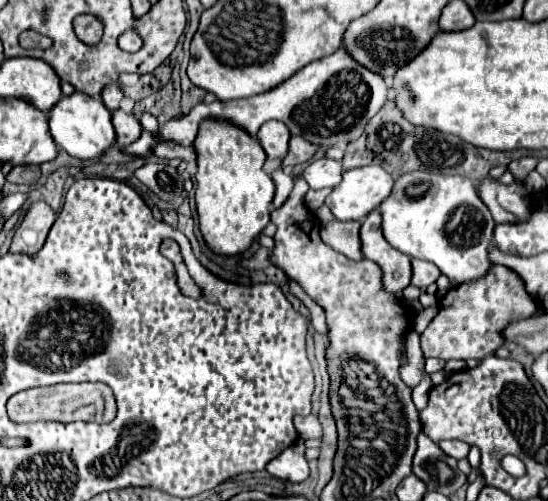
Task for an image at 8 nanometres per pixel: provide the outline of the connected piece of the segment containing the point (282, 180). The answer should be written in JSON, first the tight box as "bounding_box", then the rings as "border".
{"bounding_box":[271,166,293,208],"border":[[[277,166],[277,168],[273,170],[271,178],[273,178],[275,186],[277,186],[277,190],[275,190],[275,198],[273,198],[273,204],[275,204],[275,208],[279,208],[279,206],[285,202],[285,198],[289,196],[291,188],[293,188],[293,178],[291,178],[289,174],[285,174],[281,166]]]}

